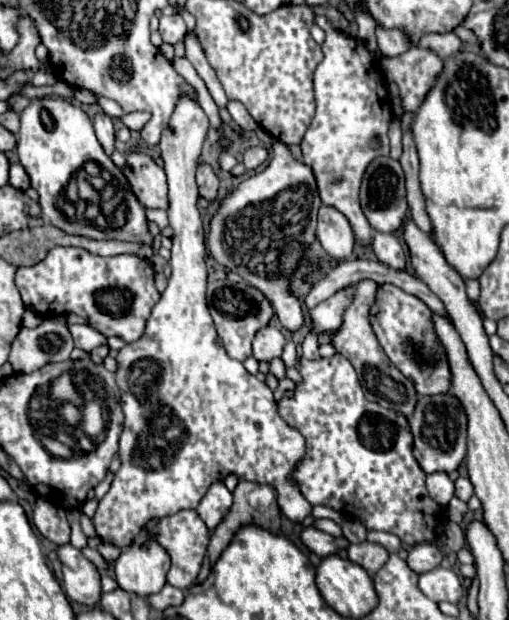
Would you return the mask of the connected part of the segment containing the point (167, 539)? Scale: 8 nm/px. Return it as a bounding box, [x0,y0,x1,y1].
[146,509,210,589]

